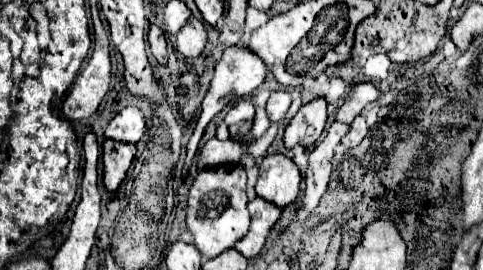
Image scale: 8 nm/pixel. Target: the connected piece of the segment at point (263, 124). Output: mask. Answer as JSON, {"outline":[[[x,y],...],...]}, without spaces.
{"outline":[[[256,107],[255,110],[255,120],[250,128],[250,132],[246,136],[240,138],[240,142],[252,142],[252,140],[258,140],[266,130],[270,128],[270,120],[266,116],[265,108]]]}

